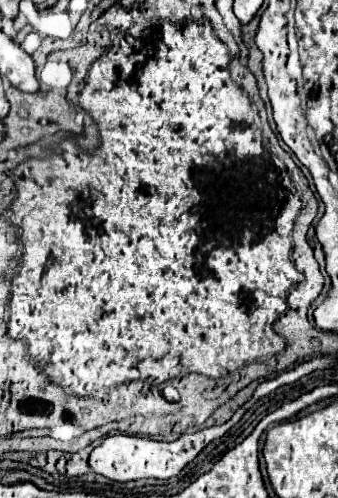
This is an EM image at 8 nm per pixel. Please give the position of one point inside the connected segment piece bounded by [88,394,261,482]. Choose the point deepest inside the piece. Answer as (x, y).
(122, 458)

